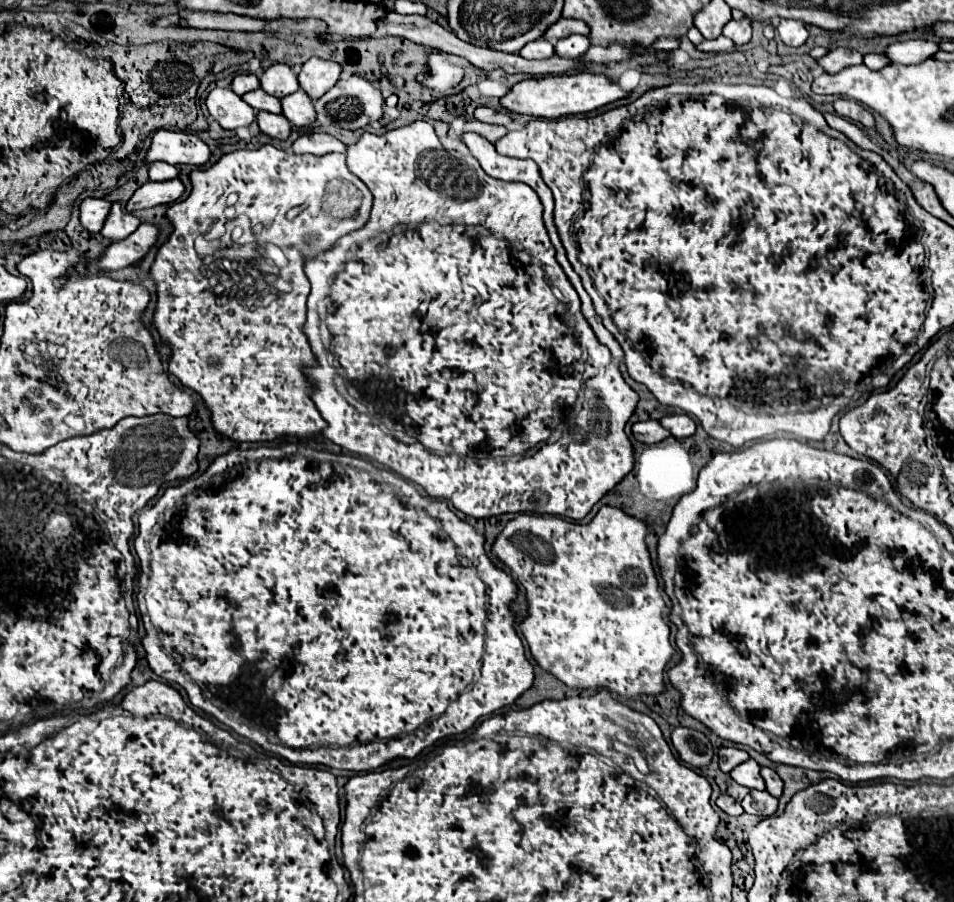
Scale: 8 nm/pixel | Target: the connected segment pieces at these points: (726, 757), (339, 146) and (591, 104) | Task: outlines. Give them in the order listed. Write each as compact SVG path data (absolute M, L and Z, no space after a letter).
M735 746L719 748L717 756L719 756L719 770L725 772L725 774L729 774L735 766L743 764L745 760L749 760L749 754L745 750L741 750L741 748L735 748Z
M313 132L313 134L303 134L293 142L293 152L295 154L315 154L323 156L327 152L345 152L347 146L339 142L335 136L323 134L323 132Z
M573 72L561 76L545 76L545 78L529 78L511 88L507 96L501 98L501 104L513 114L527 114L535 118L561 118L569 114L585 114L597 108L603 108L611 102L627 98L629 90L623 90L615 80L607 78L605 74L591 74L591 72Z

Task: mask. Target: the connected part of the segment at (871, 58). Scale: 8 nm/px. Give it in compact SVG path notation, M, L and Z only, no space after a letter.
M865 54L865 64L871 70L879 70L879 68L885 68L889 64L889 58L885 54Z

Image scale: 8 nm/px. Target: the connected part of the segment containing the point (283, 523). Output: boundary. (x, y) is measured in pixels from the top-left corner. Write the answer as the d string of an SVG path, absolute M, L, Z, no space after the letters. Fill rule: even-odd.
M285 446L279 448L279 452L281 454L277 454L277 448L267 448L265 456L253 458L253 448L247 448L247 450L231 450L223 456L217 456L201 476L189 478L177 486L169 486L151 508L139 512L139 536L135 538L133 546L139 558L149 558L149 568L151 568L149 586L145 590L145 604L149 616L143 604L141 588L137 594L139 612L145 624L145 636L141 644L145 648L145 658L149 662L149 668L157 676L185 688L191 704L203 710L207 716L217 718L219 722L235 730L239 736L259 744L267 752L273 752L289 760L291 764L321 764L327 768L353 770L353 772L371 772L397 758L415 758L423 748L433 746L445 737L456 736L473 728L481 716L493 714L495 710L513 704L525 690L531 688L535 672L529 660L525 658L525 648L513 626L515 614L509 608L509 600L517 598L517 586L513 578L505 570L497 568L485 554L483 534L479 534L471 524L459 520L455 512L449 510L445 500L419 494L413 484L409 484L395 472L377 468L381 466L377 462L363 460L362 457L345 456L345 454L331 454L313 448ZM151 628L157 630L159 640L157 636L151 634ZM175 662L179 662L179 666L183 666L187 674L181 672ZM199 686L215 690L215 694L221 700L235 706L245 718L249 718L255 728L273 730L277 734L279 744L271 744L261 732L241 722L235 722L223 710L215 708L209 700L203 698Z

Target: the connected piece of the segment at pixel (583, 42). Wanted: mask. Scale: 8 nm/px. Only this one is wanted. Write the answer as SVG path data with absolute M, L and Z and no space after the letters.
M567 36L555 44L555 54L561 58L579 58L591 46L587 36Z

